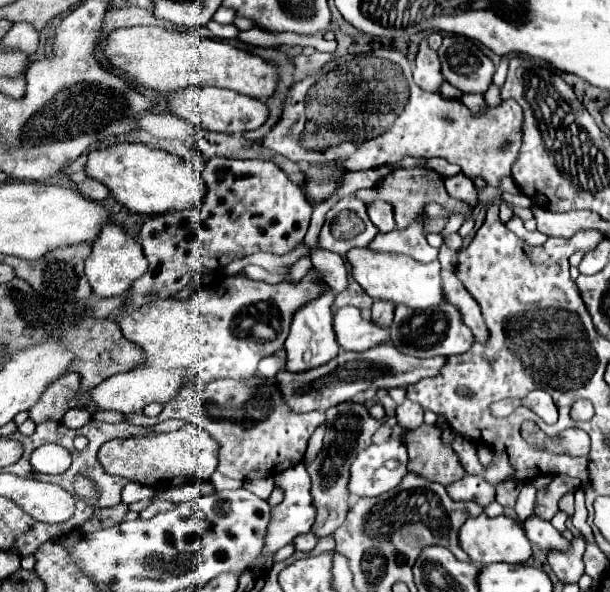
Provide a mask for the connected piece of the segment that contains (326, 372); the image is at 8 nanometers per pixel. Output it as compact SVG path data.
M373 346L367 352L361 354L339 354L337 358L329 360L323 366L317 366L307 372L289 372L281 370L277 372L275 380L281 386L281 392L285 394L285 400L293 408L293 412L311 412L311 410L321 410L325 412L327 408L351 400L359 392L367 388L393 388L393 386L409 386L413 382L419 382L421 378L435 376L437 370L445 364L445 358L427 358L419 360L413 356L401 354L395 346Z

